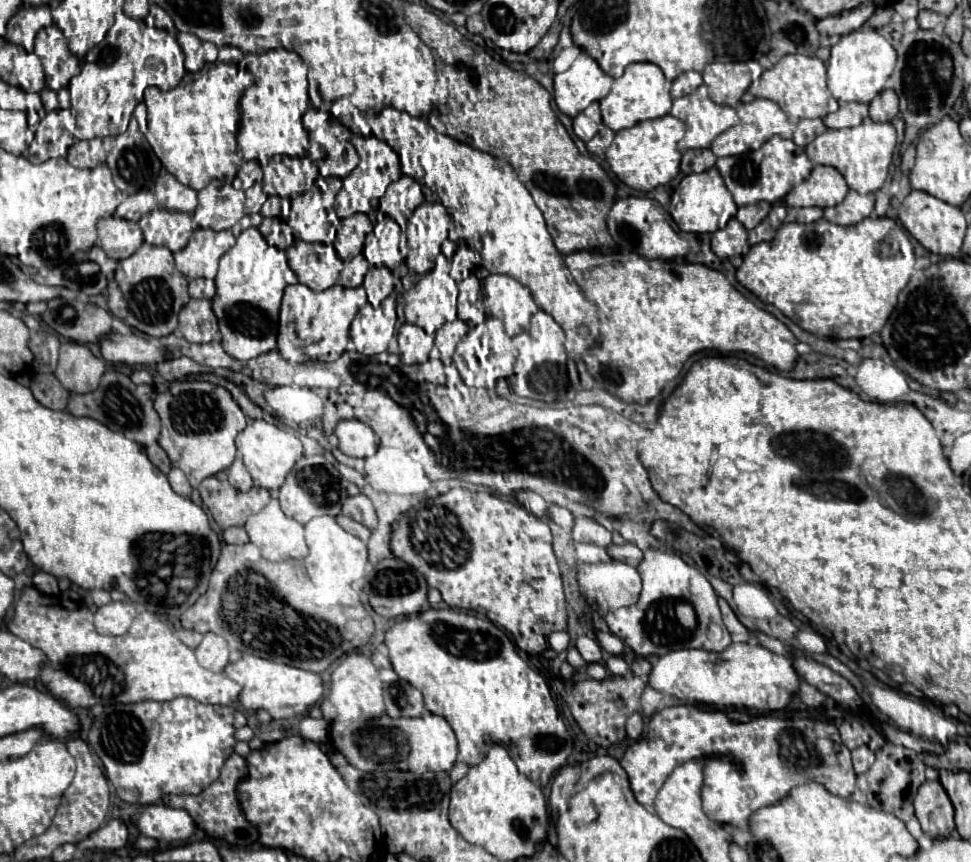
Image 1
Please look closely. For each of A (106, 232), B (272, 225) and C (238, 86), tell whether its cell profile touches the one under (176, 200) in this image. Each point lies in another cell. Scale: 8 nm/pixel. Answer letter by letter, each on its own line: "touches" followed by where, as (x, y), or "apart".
A: apart
B: apart
C: touches (179, 181)

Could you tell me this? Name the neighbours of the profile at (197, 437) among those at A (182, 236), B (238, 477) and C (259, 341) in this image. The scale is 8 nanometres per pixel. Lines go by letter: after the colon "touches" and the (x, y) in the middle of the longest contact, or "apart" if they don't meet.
A: apart
B: touches (232, 462)
C: apart

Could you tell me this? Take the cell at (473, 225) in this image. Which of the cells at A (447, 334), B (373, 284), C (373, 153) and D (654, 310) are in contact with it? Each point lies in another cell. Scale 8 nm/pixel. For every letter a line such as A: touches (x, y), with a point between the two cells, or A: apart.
A: apart
B: apart
C: touches (390, 147)
D: touches (587, 300)

